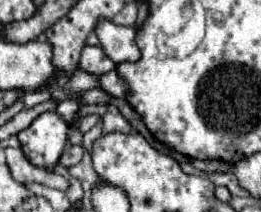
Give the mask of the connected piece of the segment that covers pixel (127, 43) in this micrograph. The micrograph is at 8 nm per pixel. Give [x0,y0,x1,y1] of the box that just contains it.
[96,21,140,65]

